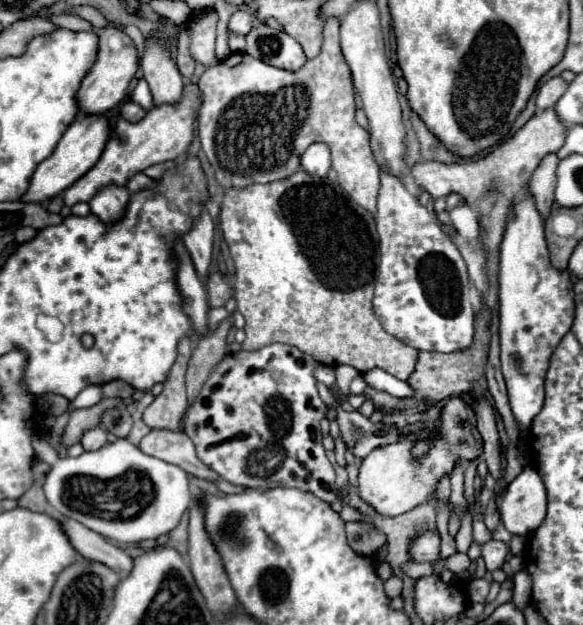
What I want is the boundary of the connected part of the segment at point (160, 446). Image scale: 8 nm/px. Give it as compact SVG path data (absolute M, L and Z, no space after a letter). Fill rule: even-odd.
M150 430L150 434L144 436L138 448L148 456L154 456L154 458L160 458L164 462L184 468L188 474L196 478L204 478L208 482L222 480L214 470L208 470L208 466L204 466L204 462L198 460L192 440L184 432Z

